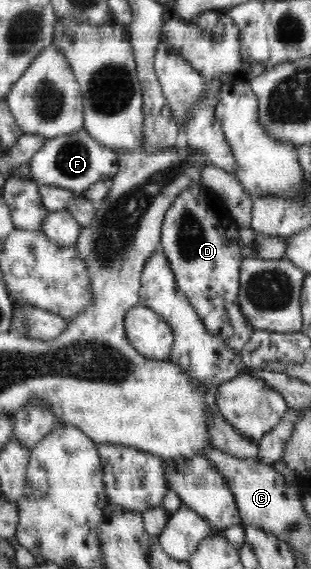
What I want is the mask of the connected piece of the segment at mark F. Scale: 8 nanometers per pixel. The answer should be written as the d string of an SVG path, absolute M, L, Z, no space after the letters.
M85 129L46 140L28 164L30 181L38 186L71 190L76 194L84 194L87 189L99 182L110 183L118 174L118 170L118 151L101 145Z

